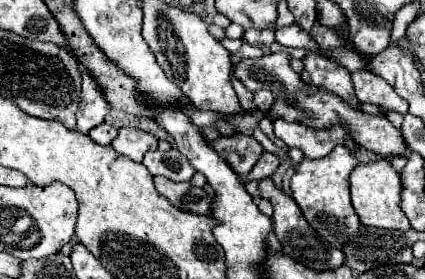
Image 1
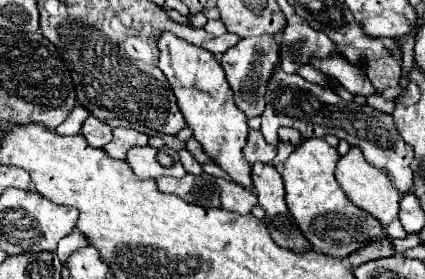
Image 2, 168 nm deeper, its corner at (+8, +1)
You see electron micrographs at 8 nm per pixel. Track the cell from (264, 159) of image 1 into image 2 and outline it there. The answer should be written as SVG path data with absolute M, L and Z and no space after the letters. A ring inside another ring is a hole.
M250 130L248 134L248 142L244 146L244 158L248 164L270 164L276 156L276 146L268 146L268 142L264 140L260 130Z

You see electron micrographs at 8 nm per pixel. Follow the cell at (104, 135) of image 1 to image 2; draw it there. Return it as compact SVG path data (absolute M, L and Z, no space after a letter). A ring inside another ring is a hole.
M90 116L84 122L82 134L88 140L88 144L94 148L104 148L104 144L108 144L112 140L112 128L94 116Z

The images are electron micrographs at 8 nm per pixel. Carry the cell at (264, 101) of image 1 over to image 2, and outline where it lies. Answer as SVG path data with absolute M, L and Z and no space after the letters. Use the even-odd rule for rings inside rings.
M258 36L258 38L244 38L238 46L226 50L220 58L220 64L226 72L228 84L234 92L236 106L246 114L246 118L260 116L264 110L264 92L266 80L272 74L272 68L279 64L279 45L274 36Z

